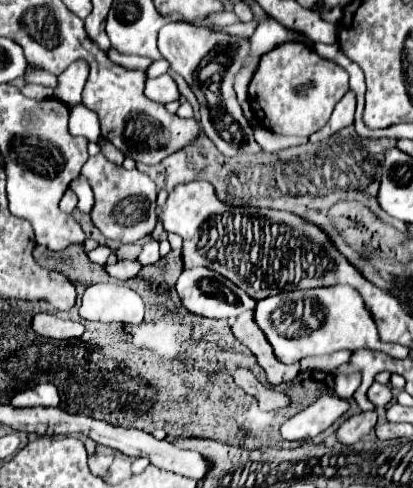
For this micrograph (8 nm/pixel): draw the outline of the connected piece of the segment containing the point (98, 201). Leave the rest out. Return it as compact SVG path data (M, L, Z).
M102 152L88 158L82 174L88 178L88 184L94 190L94 206L90 210L92 224L104 234L104 238L116 242L138 242L154 230L158 188L146 174L136 168L124 170L124 166L106 160Z

